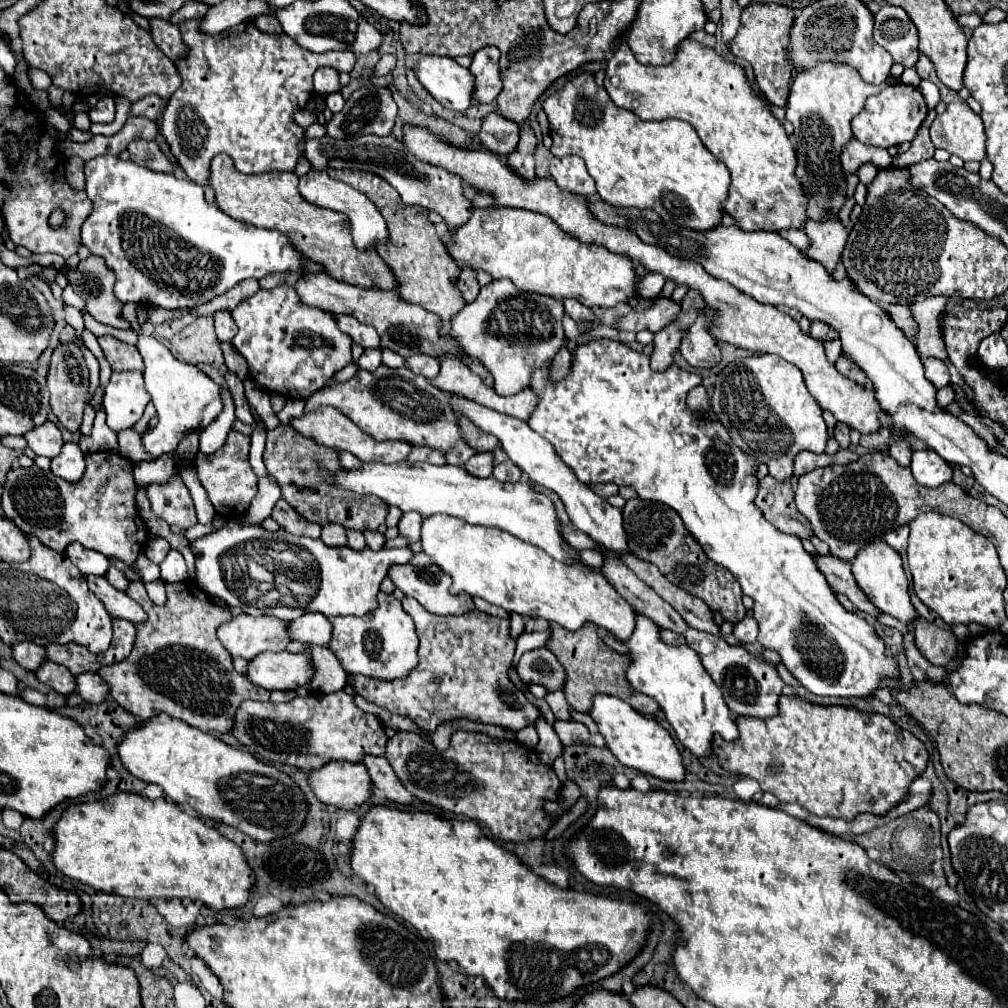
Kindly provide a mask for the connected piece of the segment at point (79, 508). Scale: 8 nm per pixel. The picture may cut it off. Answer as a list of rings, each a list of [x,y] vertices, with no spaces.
[[[103,451],[87,455],[85,463],[85,477],[79,483],[69,483],[37,465],[29,469],[13,467],[3,483],[1,507],[5,517],[59,553],[69,543],[79,541],[87,549],[131,565],[143,551],[149,535],[135,505],[133,463],[113,451],[109,455]]]

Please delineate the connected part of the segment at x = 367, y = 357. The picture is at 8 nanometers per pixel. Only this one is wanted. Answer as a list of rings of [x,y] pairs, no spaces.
[[[365,349],[357,365],[365,371],[375,371],[381,365],[381,349]]]

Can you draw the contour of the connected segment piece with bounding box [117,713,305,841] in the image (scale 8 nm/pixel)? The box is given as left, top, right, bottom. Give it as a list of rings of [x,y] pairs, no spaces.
[[[165,713],[129,729],[119,741],[117,753],[133,777],[159,785],[171,801],[187,803],[199,815],[223,821],[257,841],[291,835],[301,829],[305,819],[305,799],[283,771]]]

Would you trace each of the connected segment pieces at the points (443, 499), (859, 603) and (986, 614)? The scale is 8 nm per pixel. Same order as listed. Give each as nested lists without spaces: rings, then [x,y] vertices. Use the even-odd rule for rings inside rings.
[[[315,463],[319,477],[323,477],[329,485],[335,485],[337,489],[351,491],[357,495],[375,495],[387,505],[399,507],[403,513],[417,511],[423,517],[445,513],[451,517],[459,517],[471,525],[483,525],[483,527],[497,527],[507,533],[513,533],[543,551],[547,551],[553,559],[559,559],[567,565],[585,565],[589,571],[603,573],[601,569],[593,569],[587,563],[581,561],[579,551],[573,549],[561,535],[561,523],[555,513],[553,501],[533,491],[525,481],[517,483],[501,483],[495,477],[473,477],[463,467],[457,465],[429,465],[429,463],[363,463],[357,469],[337,469],[335,473],[327,471],[323,463]]]
[[[815,555],[815,565],[817,569],[825,575],[829,587],[833,589],[835,595],[845,595],[857,609],[877,615],[879,611],[873,607],[873,603],[869,603],[869,599],[865,597],[865,593],[857,587],[857,581],[851,573],[851,563],[849,561],[841,561],[835,559],[831,555]]]
[[[937,513],[919,515],[911,523],[907,563],[917,597],[947,625],[979,623],[997,631],[1005,621],[1003,591],[1007,587],[1007,577],[997,551],[983,535],[977,535],[961,521]]]

